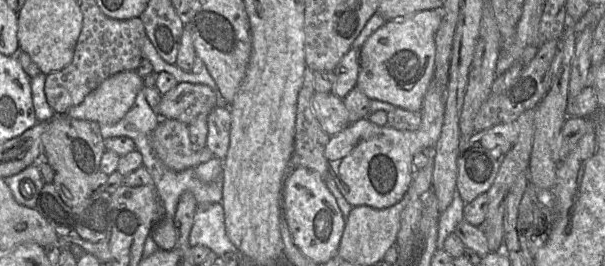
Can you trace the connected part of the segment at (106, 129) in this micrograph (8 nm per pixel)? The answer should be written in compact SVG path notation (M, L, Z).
M142 89L138 92L134 104L124 117L114 124L99 124L100 132L103 139L125 137L122 134L127 135L127 131L131 132L131 128L135 128L134 131L147 134L148 131L154 131L160 119L160 116L151 109Z

